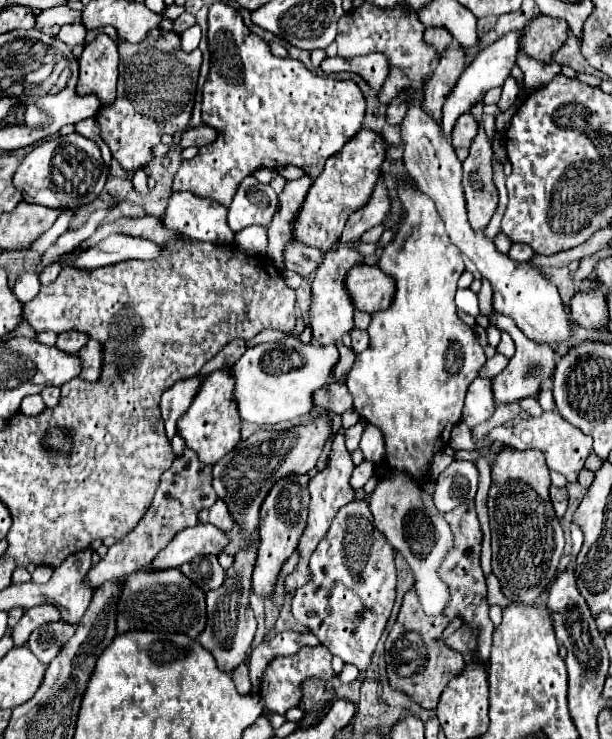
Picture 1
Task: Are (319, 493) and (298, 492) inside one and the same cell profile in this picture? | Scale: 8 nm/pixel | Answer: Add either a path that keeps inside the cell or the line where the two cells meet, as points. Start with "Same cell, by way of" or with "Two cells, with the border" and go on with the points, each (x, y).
Two cells, with the border (296, 553), (300, 537), (303, 533), (303, 528), (306, 528), (307, 512), (310, 502), (308, 483), (311, 479)

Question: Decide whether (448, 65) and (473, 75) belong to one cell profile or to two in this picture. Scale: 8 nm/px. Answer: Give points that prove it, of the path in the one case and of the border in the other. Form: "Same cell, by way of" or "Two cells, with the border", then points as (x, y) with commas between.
Two cells, with the border (441, 126), (446, 97), (456, 86), (457, 80), (463, 75), (467, 64)

